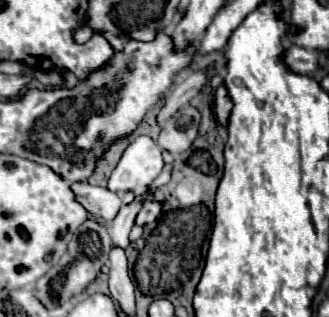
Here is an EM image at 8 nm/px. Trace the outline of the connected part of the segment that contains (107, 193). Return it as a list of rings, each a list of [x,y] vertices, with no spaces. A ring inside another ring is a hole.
[[[77,182],[71,184],[75,196],[79,198],[79,202],[85,206],[87,212],[101,216],[105,220],[113,220],[121,208],[121,196],[111,192],[109,188],[101,188],[101,186],[91,186],[87,182]]]

